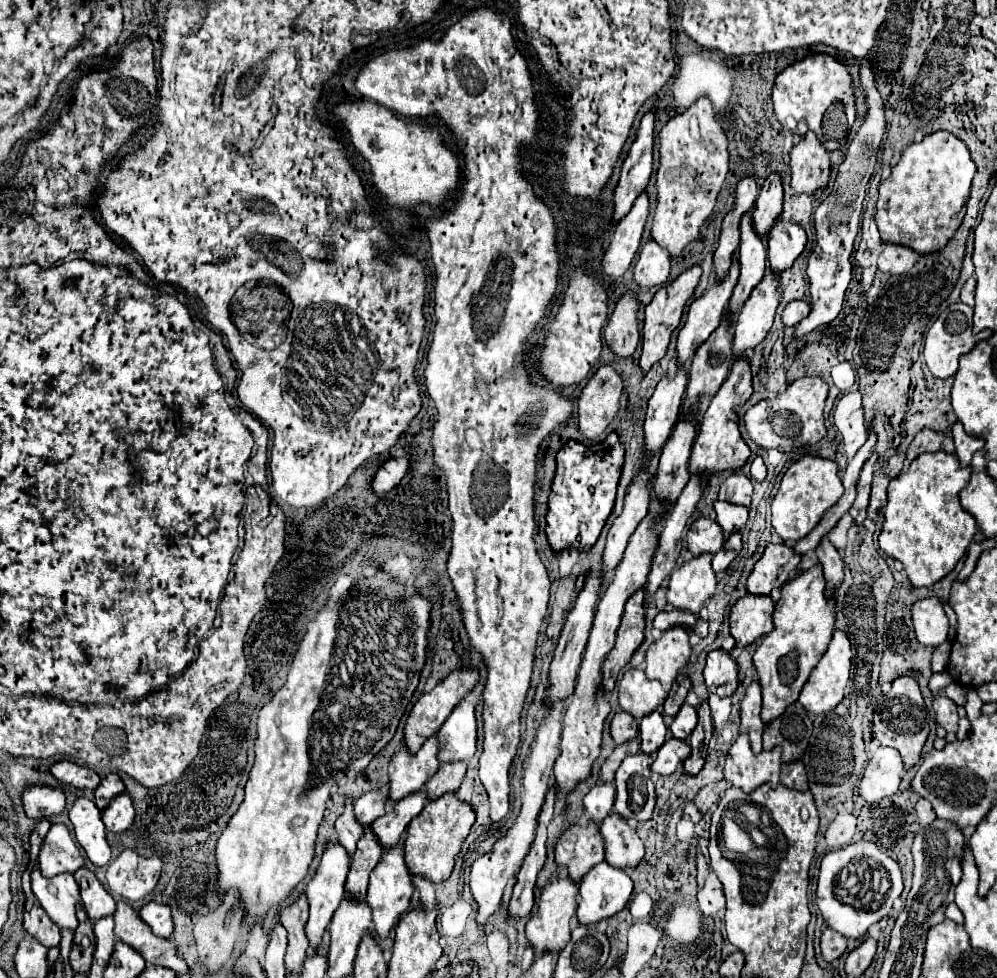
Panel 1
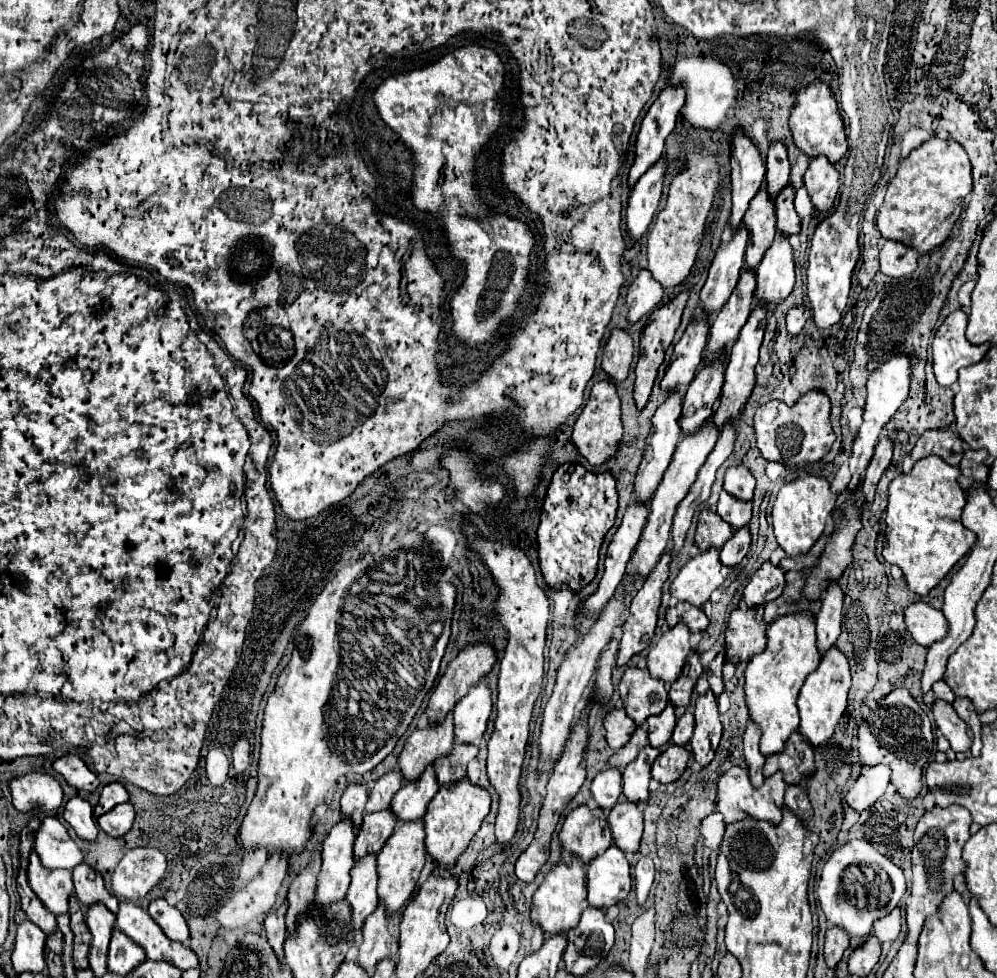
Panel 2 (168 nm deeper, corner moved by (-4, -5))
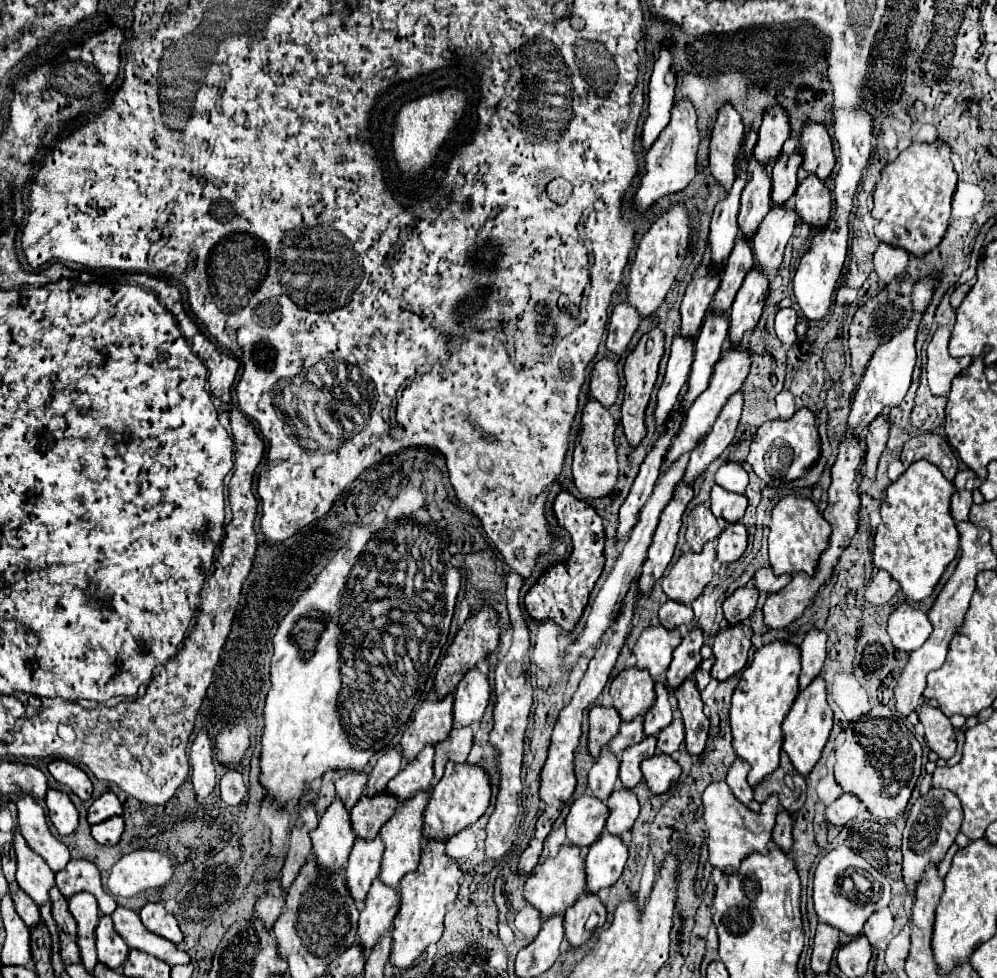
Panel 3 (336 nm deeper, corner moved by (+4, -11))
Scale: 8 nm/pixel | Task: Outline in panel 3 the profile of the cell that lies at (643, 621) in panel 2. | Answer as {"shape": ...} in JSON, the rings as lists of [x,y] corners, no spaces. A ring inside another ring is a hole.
{"shape":[[[684,483],[676,485],[672,501],[662,511],[656,535],[652,539],[652,547],[648,549],[648,559],[646,559],[646,563],[642,567],[642,575],[638,579],[640,595],[646,595],[652,591],[654,583],[664,575],[668,563],[672,561],[676,537],[678,537],[678,531],[682,525],[682,513],[692,497],[694,497],[692,487],[684,487]]]}

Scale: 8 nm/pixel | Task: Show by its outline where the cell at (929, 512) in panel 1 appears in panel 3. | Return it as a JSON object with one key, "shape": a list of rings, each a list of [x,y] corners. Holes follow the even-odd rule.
{"shape":[[[916,461],[888,485],[886,499],[880,505],[882,523],[874,537],[874,565],[888,571],[912,601],[922,601],[934,591],[946,565],[960,549],[960,535],[950,515],[952,493],[954,483],[944,479],[938,467]]]}

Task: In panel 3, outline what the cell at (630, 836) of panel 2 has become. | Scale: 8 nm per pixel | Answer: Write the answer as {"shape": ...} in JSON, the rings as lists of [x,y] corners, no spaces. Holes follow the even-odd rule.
{"shape":[[[618,789],[614,791],[614,795],[606,801],[610,815],[606,819],[606,829],[616,835],[622,837],[624,833],[628,833],[638,817],[638,799],[634,795],[634,791],[628,789]]]}

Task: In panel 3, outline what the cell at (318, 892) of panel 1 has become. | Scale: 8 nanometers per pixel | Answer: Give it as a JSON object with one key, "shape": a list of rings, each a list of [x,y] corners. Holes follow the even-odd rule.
{"shape":[[[336,799],[322,815],[318,829],[310,835],[314,845],[314,859],[320,869],[334,873],[344,871],[356,835],[350,827],[350,813]]]}

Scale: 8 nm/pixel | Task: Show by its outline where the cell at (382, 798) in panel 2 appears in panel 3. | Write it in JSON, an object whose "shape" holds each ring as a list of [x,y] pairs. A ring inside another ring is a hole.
{"shape":[[[388,749],[386,753],[382,753],[382,757],[378,759],[378,763],[374,765],[370,777],[368,777],[368,797],[380,795],[386,791],[386,785],[390,779],[394,779],[402,769],[402,755],[398,749]]]}

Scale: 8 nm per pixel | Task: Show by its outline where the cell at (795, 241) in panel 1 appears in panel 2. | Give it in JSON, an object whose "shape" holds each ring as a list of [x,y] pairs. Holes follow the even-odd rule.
{"shape":[[[792,183],[786,185],[774,199],[776,203],[776,217],[778,217],[778,231],[784,235],[800,233],[800,217],[794,211],[794,187]]]}

